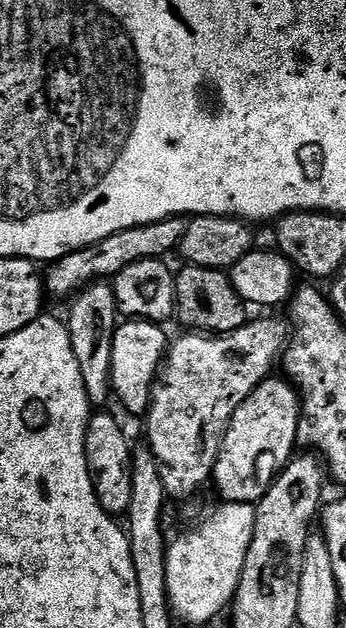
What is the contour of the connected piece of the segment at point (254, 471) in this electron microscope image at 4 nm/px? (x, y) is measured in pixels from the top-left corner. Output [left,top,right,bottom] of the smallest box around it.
[213,375,301,505]

